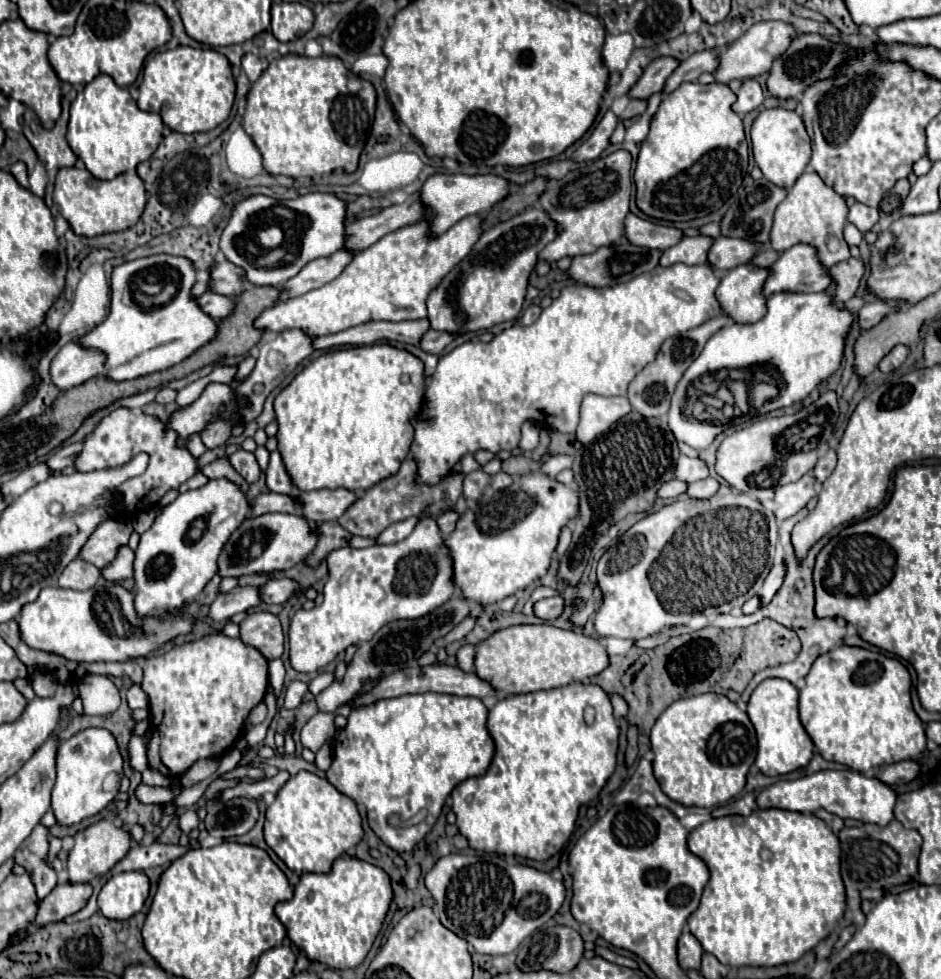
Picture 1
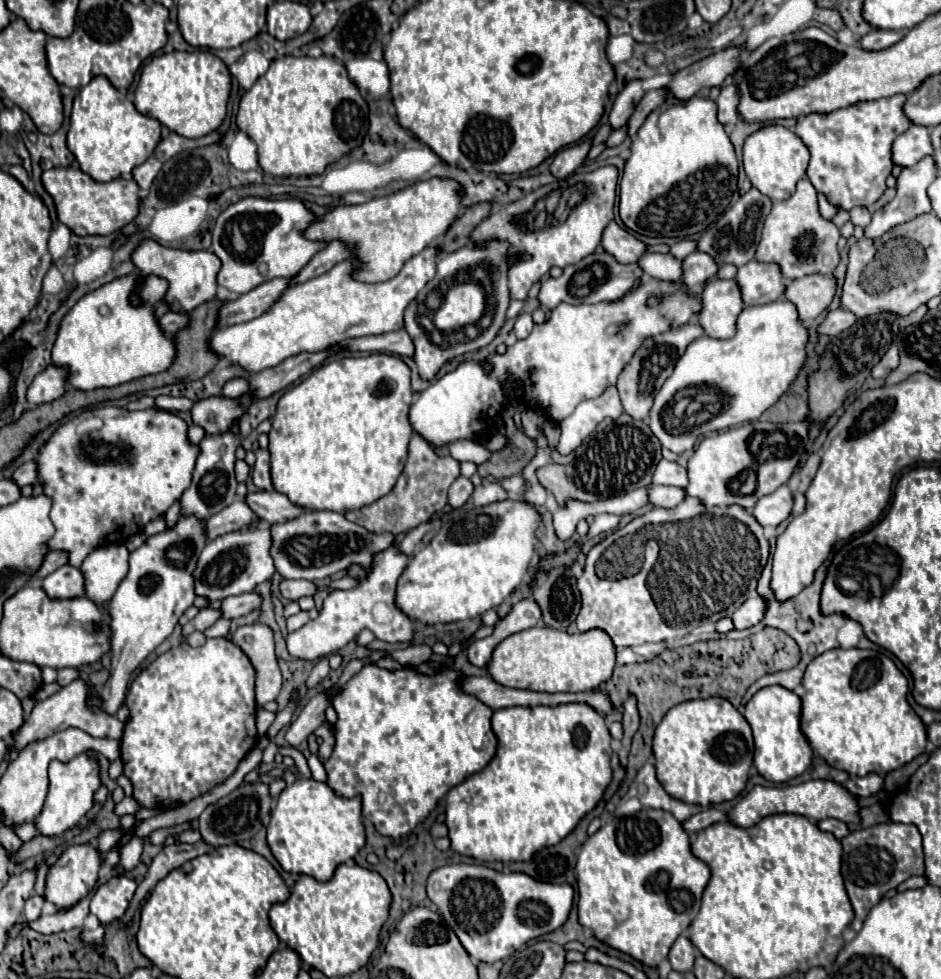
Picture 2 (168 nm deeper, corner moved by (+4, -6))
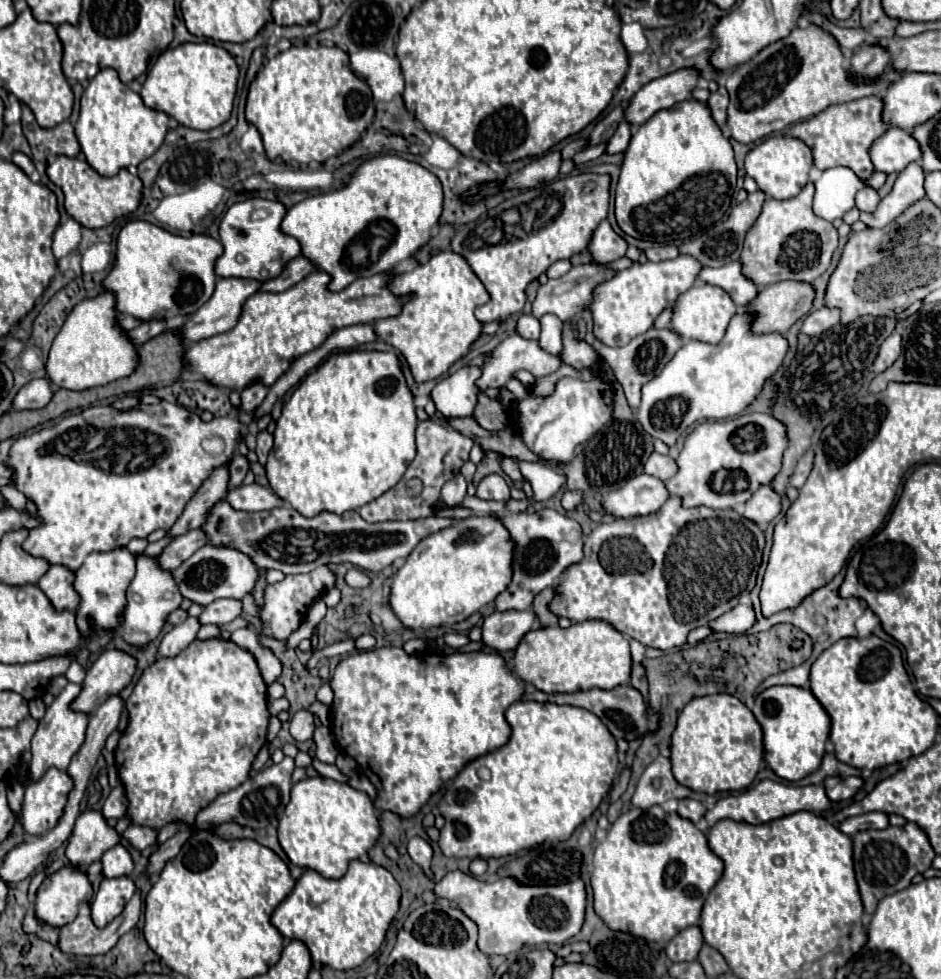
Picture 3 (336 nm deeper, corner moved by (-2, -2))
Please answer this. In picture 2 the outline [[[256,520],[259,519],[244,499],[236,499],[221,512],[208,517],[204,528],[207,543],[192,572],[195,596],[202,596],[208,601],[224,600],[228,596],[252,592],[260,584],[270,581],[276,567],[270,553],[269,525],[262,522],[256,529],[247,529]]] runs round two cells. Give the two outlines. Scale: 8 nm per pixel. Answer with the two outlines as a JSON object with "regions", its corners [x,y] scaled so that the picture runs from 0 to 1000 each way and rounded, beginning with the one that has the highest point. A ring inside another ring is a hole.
{"regions":[[[[251,510],[242,518],[218,532],[217,543],[220,554],[244,543],[262,540],[265,535],[275,531],[259,510]]],[[[279,533],[272,540],[244,543],[220,554],[204,584],[207,609],[215,609],[221,614],[238,613],[242,609],[268,605],[276,597],[287,593],[293,584],[287,565],[288,557],[286,536]]]]}

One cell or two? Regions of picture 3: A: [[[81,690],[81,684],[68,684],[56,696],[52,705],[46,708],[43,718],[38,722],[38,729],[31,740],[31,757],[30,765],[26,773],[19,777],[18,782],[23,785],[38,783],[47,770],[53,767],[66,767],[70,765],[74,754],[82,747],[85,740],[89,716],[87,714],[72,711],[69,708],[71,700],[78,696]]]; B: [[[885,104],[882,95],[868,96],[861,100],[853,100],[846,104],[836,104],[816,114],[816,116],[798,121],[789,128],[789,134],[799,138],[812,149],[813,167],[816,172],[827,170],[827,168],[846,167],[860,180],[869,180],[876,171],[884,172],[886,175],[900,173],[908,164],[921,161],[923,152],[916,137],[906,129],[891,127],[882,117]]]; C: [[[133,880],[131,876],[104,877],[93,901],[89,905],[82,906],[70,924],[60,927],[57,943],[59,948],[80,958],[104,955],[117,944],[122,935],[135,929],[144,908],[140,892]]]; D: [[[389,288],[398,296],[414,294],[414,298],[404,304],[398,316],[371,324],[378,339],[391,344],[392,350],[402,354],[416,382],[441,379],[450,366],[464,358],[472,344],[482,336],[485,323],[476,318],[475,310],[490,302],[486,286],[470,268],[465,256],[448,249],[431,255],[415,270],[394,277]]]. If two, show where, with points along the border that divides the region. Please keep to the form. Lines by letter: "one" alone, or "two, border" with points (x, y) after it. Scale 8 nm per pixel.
A: one
B: two, border (890, 126), (868, 149), (869, 157), (876, 170)
C: two, border (135, 888), (123, 910), (102, 927), (91, 920), (89, 905)
D: one

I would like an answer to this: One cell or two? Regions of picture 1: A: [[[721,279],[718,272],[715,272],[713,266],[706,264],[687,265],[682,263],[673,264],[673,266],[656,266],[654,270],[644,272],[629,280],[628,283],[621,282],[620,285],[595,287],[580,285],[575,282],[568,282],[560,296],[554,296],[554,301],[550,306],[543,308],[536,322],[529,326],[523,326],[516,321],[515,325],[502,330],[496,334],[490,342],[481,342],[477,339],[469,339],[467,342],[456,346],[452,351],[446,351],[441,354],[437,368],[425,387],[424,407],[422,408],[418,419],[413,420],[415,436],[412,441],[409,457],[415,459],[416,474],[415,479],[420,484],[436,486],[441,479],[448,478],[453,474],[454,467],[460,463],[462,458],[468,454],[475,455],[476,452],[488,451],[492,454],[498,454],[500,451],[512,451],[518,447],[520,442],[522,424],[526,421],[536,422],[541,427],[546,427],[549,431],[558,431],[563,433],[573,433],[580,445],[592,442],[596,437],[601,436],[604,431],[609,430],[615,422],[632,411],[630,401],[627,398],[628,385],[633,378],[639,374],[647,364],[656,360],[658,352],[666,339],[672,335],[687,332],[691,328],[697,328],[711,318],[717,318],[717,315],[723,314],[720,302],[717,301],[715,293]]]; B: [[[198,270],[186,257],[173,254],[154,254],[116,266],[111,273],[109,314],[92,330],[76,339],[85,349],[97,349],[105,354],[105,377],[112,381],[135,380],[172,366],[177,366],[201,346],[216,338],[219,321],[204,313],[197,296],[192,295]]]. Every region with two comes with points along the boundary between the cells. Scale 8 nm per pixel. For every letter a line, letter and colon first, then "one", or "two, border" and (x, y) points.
A: two, border (626, 395), (604, 396), (588, 393), (580, 402), (579, 419), (574, 433)
B: one

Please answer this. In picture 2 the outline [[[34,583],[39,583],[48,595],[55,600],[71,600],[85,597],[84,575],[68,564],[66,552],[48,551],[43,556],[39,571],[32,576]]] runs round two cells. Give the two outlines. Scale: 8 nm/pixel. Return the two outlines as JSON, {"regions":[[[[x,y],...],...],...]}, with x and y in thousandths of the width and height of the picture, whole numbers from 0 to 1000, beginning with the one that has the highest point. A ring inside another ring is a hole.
{"regions":[[[[51,563],[50,566],[46,568],[46,575],[41,578],[41,583],[37,584],[34,588],[36,596],[43,596],[51,586],[57,584],[57,582],[64,580],[64,578],[69,578],[72,576],[72,568],[70,564],[65,563]]],[[[73,576],[64,578],[41,597],[53,612],[75,613],[75,611],[90,610],[89,587],[84,580]]]]}

